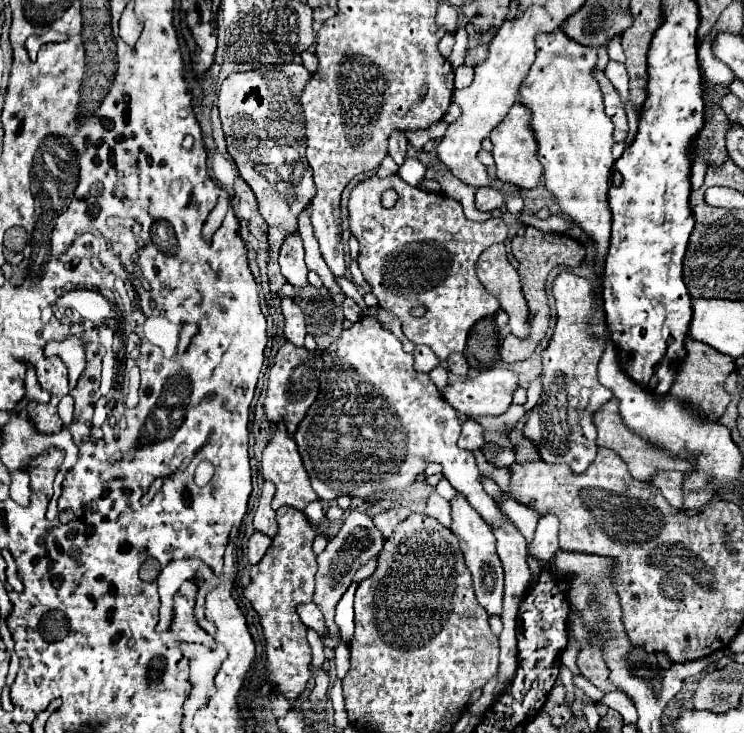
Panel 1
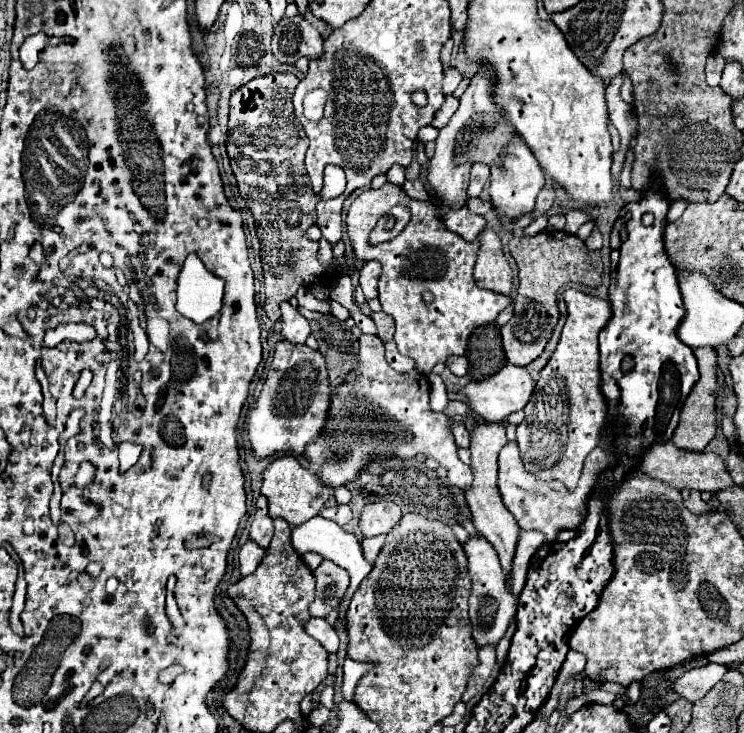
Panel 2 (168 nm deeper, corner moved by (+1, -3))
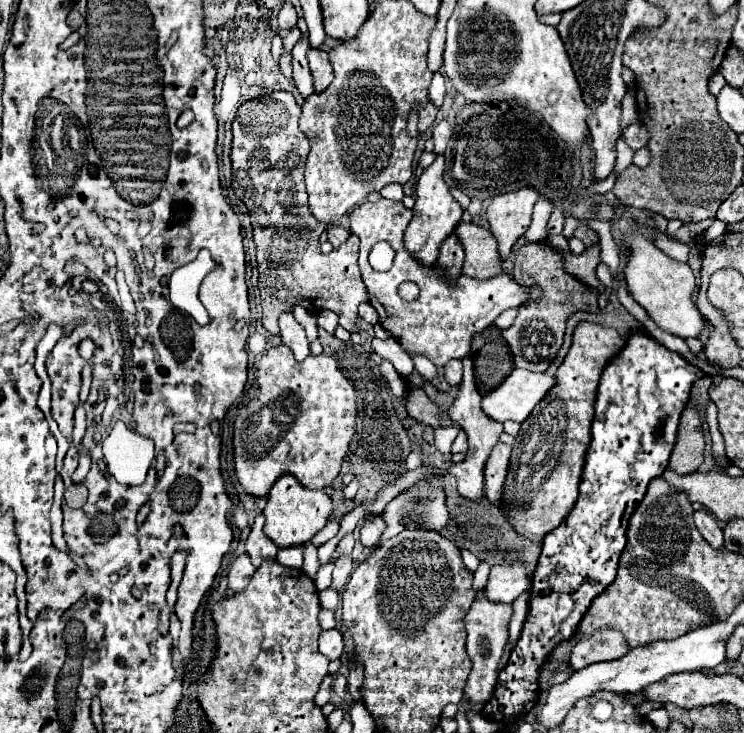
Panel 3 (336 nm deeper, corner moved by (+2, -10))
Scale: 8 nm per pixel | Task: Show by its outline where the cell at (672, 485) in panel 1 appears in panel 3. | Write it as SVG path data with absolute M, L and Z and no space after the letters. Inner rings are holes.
M694 512L694 522L700 530L700 534L706 538L708 544L712 544L712 548L722 548L724 546L724 536L722 536L722 528L718 524L718 520L708 514L708 512Z

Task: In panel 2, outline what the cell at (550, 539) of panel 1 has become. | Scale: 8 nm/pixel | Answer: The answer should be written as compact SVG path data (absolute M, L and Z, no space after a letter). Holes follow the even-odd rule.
M521 531L517 553L513 559L513 595L521 593L531 559L541 549L541 545L545 545L545 535L541 531Z

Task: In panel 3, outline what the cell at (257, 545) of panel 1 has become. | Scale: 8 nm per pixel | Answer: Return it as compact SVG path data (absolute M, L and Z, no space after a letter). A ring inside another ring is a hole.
M246 554L238 556L232 564L230 564L230 570L228 570L228 590L232 592L240 592L246 588L246 584L250 582L252 574L254 574L254 566L250 562L250 558Z

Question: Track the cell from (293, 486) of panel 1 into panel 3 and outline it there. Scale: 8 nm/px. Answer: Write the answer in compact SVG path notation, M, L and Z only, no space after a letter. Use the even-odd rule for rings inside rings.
M282 476L280 482L272 486L272 492L266 498L266 526L264 534L278 546L278 548L292 548L302 546L314 538L318 530L324 528L324 524L332 516L332 500L326 492L308 492L306 488L300 488L298 480L294 476Z

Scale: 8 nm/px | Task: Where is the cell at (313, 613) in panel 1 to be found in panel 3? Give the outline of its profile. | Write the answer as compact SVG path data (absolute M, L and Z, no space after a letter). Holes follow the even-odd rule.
M334 628L334 630L324 630L320 634L320 652L324 656L328 656L330 660L338 660L342 658L344 652L344 642L342 642L342 634Z

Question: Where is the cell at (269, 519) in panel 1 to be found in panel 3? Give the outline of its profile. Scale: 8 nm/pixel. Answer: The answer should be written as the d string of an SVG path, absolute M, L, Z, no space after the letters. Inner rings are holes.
M258 514L252 526L252 532L246 540L246 554L250 556L254 566L262 564L264 560L274 560L278 554L278 548L264 536L262 528L264 528L264 514Z

